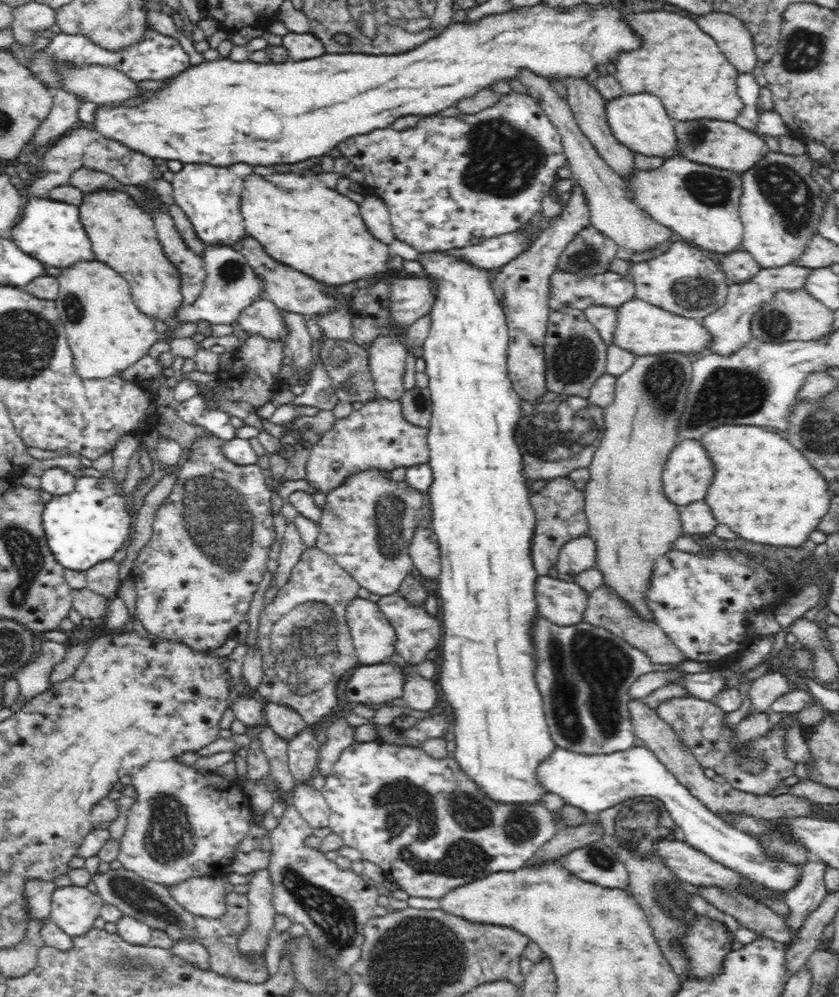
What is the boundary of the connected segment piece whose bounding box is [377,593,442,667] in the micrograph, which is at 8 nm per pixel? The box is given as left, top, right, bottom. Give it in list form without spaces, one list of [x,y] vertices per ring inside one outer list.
[[[390,594],[380,598],[377,602],[380,611],[386,616],[387,621],[393,626],[396,640],[395,653],[404,658],[408,665],[418,666],[418,664],[427,660],[426,652],[432,650],[440,640],[442,640],[442,626],[436,618],[428,616],[424,608],[414,608],[406,599],[398,594]]]

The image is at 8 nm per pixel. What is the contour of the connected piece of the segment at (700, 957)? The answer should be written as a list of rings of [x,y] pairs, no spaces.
[[[698,915],[692,928],[686,930],[686,936],[682,938],[682,949],[685,949],[686,957],[690,962],[690,978],[702,978],[702,976],[716,976],[722,968],[724,956],[732,950],[730,944],[734,942],[734,934],[724,923],[714,921]]]

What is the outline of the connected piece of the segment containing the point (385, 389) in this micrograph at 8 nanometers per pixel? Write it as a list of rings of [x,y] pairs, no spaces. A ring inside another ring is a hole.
[[[380,335],[367,349],[371,376],[377,390],[377,397],[379,399],[393,400],[393,402],[402,400],[404,394],[406,394],[406,388],[403,385],[408,355],[406,347],[394,335]]]

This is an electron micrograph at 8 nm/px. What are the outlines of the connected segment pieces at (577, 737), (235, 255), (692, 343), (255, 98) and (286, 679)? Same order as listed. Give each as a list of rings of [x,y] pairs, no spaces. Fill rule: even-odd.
[[[538,616],[534,621],[535,684],[543,698],[545,719],[555,746],[580,754],[612,754],[634,747],[635,733],[630,720],[629,688],[642,674],[681,670],[689,674],[713,672],[706,662],[690,661],[680,665],[653,663],[644,651],[628,644],[625,639],[600,626],[580,622],[574,626],[557,626]]]
[[[206,245],[203,254],[205,283],[200,296],[191,305],[182,305],[177,310],[179,322],[205,321],[212,324],[234,324],[239,314],[256,299],[266,299],[264,281],[252,269],[242,252],[226,245]]]
[[[634,298],[617,308],[613,344],[633,352],[638,358],[680,353],[694,359],[706,353],[708,338],[710,332],[703,326],[702,321],[678,316],[639,298]]]
[[[541,1],[533,6],[514,7],[502,13],[484,15],[476,21],[466,19],[464,22],[451,22],[438,36],[426,40],[420,48],[406,50],[406,52],[392,54],[392,56],[388,56],[388,54],[370,54],[370,56],[366,56],[366,54],[360,52],[349,51],[342,54],[327,52],[320,58],[300,61],[288,60],[282,64],[256,63],[248,60],[234,62],[226,58],[216,61],[204,61],[202,64],[192,65],[192,68],[187,68],[186,72],[182,72],[182,74],[178,73],[176,78],[170,82],[170,86],[158,90],[148,102],[144,102],[140,106],[118,106],[118,108],[114,108],[114,106],[108,105],[108,108],[106,108],[106,105],[102,105],[102,108],[98,108],[96,111],[94,126],[96,126],[96,131],[102,137],[112,138],[114,141],[122,142],[122,145],[132,151],[138,151],[146,157],[154,156],[154,158],[160,158],[165,162],[178,160],[184,165],[201,163],[214,167],[228,167],[239,163],[252,164],[252,167],[258,166],[258,164],[267,167],[276,164],[293,164],[307,161],[308,158],[320,159],[322,154],[328,154],[332,148],[336,148],[338,142],[357,135],[369,134],[372,130],[390,127],[400,116],[418,116],[422,118],[440,115],[442,110],[458,104],[464,98],[474,96],[480,90],[490,88],[496,82],[516,78],[520,74],[520,70],[524,70],[524,68],[538,74],[540,77],[544,77],[544,79],[548,79],[550,83],[553,80],[565,84],[567,78],[588,78],[600,64],[607,66],[614,63],[614,54],[618,54],[618,50],[622,50],[622,46],[634,46],[634,38],[630,38],[630,34],[626,34],[626,30],[622,30],[622,22],[618,22],[618,18],[622,18],[622,10],[618,6],[612,6],[612,4],[586,6],[586,4],[582,4],[582,10],[574,10],[574,14],[550,14],[550,10],[542,10],[542,6],[548,8],[548,5]]]
[[[306,547],[300,560],[294,564],[288,580],[279,588],[272,602],[260,614],[257,644],[262,650],[265,676],[253,691],[253,696],[262,702],[278,703],[294,709],[308,728],[320,722],[332,708],[338,706],[336,685],[342,678],[350,678],[358,665],[353,639],[347,624],[346,608],[352,599],[358,598],[361,586],[347,570],[336,564],[326,551],[318,547]]]

